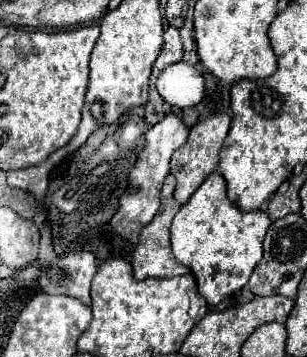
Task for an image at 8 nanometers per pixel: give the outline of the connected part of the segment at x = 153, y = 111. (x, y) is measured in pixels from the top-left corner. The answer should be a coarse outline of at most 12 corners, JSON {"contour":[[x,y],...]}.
{"contour":[[150,86],[144,120],[154,126],[168,112],[168,104]]}

